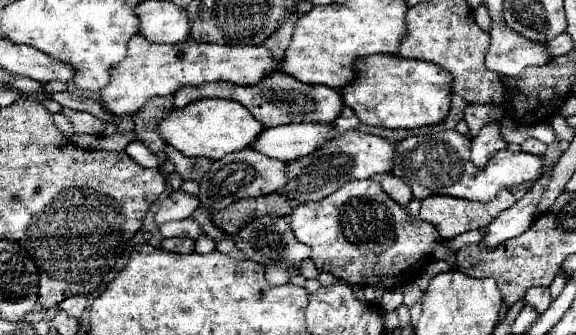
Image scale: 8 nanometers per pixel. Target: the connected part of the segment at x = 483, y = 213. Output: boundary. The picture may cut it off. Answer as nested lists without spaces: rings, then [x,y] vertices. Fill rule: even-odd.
[[[501,190],[493,200],[489,202],[479,202],[479,200],[467,200],[467,198],[455,198],[455,196],[429,196],[423,200],[421,204],[421,212],[419,212],[419,218],[425,220],[425,222],[431,222],[441,238],[453,239],[456,236],[463,234],[463,232],[469,232],[469,230],[479,230],[479,228],[485,228],[487,222],[495,220],[503,210],[507,210],[511,204],[515,204],[515,196],[509,192],[509,190]]]

